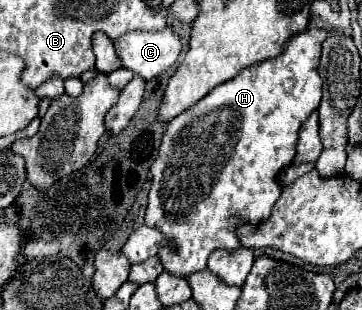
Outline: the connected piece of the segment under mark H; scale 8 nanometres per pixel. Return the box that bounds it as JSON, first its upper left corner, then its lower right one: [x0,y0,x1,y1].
[145,26,327,276]

